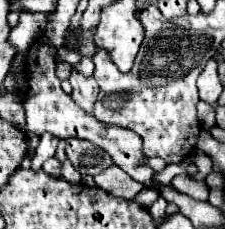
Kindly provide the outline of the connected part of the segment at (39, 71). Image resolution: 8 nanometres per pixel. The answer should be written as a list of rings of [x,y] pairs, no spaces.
[[[45,39],[35,41],[29,47],[27,53],[27,69],[29,69],[29,93],[23,97],[23,107],[27,113],[27,127],[25,131],[43,135],[43,133],[53,133],[61,139],[69,139],[69,137],[79,137],[85,141],[91,141],[93,145],[105,149],[115,165],[119,165],[125,173],[129,173],[135,181],[143,183],[145,187],[153,187],[153,175],[155,171],[151,167],[145,165],[145,155],[143,155],[143,139],[133,133],[131,129],[125,127],[113,127],[107,125],[99,119],[95,119],[93,115],[87,115],[67,93],[63,93],[61,89],[61,81],[55,75],[55,47],[51,47]]]

